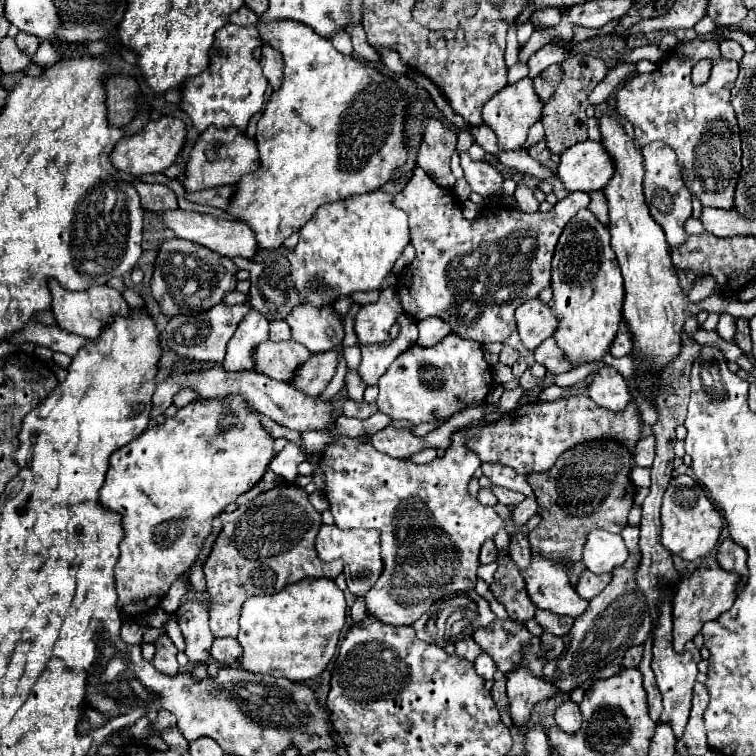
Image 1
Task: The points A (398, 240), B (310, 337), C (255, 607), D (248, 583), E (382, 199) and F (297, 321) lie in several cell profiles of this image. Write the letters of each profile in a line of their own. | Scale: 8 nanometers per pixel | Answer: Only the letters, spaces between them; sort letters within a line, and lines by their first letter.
A E
B F
C
D

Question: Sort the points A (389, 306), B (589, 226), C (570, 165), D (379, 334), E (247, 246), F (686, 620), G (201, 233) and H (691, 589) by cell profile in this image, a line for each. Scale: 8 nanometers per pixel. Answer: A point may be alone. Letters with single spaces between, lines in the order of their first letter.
A D
B
C
E G
F H

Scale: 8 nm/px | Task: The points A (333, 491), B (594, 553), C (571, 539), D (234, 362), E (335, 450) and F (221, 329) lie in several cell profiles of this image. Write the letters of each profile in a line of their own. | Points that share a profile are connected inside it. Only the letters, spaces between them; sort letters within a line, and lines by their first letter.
A E
B
C
D
F

